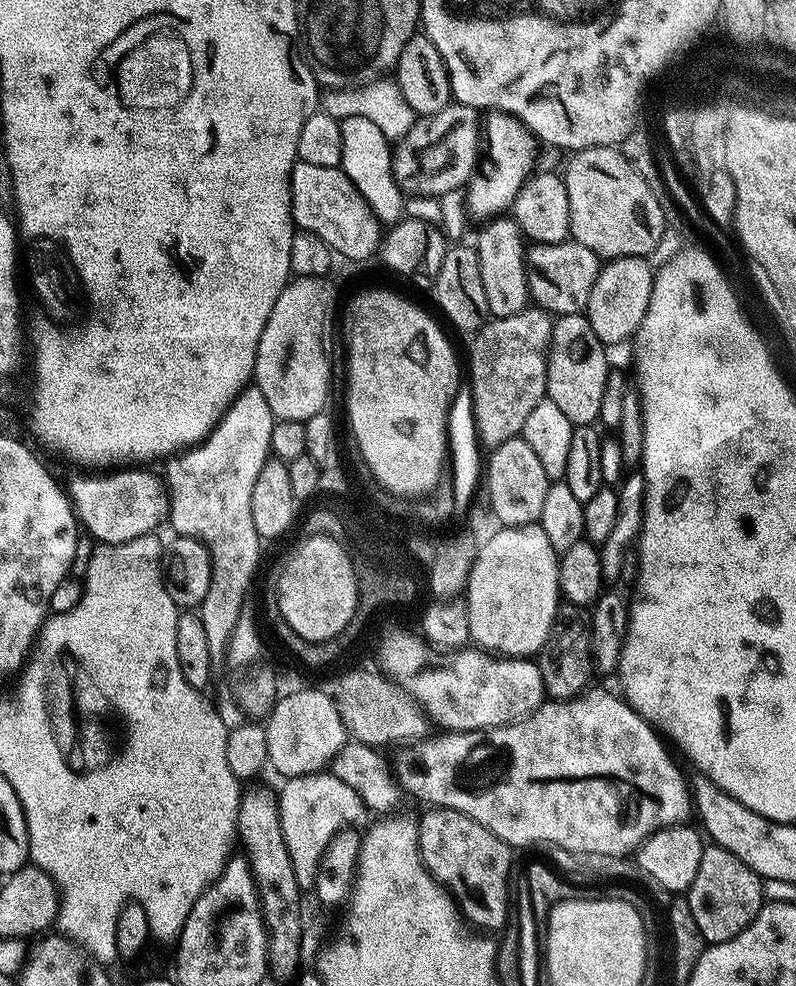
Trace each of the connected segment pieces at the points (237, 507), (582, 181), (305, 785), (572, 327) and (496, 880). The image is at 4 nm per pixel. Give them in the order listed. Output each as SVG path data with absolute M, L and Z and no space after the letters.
M249 386L233 400L223 420L216 425L207 440L167 461L168 486L172 490L170 521L173 533L199 540L207 548L208 557L212 560L210 590L206 590L206 598L200 604L198 614L206 626L206 640L210 642L210 652L216 662L225 659L228 639L234 634L234 626L238 626L238 618L246 606L247 600L244 599L248 596L248 587L260 564L262 537L254 530L252 495L254 482L258 482L258 470L262 470L264 463L270 459L273 423L274 417L266 398L259 388Z
M615 147L582 148L568 164L568 169L562 172L566 198L569 202L570 236L576 243L586 246L594 255L601 258L617 256L647 257L655 253L656 244L663 236L666 227L666 209L659 205L638 171L623 157Z
M319 771L310 775L289 777L283 784L285 784L283 790L279 791L278 799L280 802L280 821L282 822L282 838L286 838L286 850L290 854L292 859L292 865L294 866L294 878L298 882L298 886L301 890L312 890L316 886L316 875L320 873L320 859L322 854L326 850L326 846L330 842L330 838L334 836L337 830L343 826L360 826L363 825L363 820L370 816L367 808L365 808L362 798L356 791L350 789L350 786L346 785L346 782L342 782L340 778L333 775L331 772Z
M587 315L559 317L553 323L547 349L547 399L561 407L573 426L595 425L600 419L602 394L610 362L604 352L606 345L594 334Z
M435 806L429 807L427 810L429 812L424 817L419 817L418 827L420 829L420 856L424 860L428 872L451 891L453 897L458 901L458 907L465 921L471 922L480 930L503 929L508 918L508 899L510 897L508 875L512 872L513 849L502 838L498 838L490 830L486 830L486 826L474 822L469 816L458 810Z

